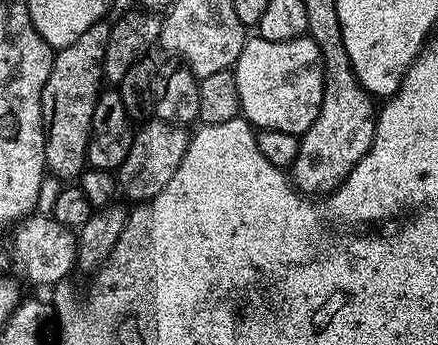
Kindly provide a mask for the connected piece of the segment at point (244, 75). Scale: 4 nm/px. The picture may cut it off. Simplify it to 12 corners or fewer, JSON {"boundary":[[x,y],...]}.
{"boundary":[[310,37],[248,38],[234,65],[242,118],[302,137],[325,72]]}

